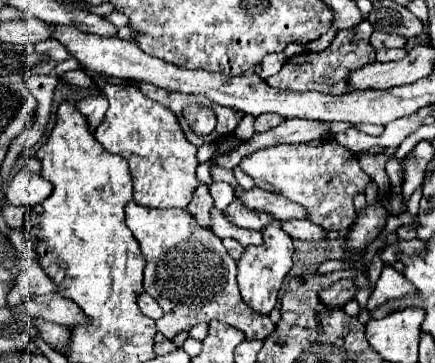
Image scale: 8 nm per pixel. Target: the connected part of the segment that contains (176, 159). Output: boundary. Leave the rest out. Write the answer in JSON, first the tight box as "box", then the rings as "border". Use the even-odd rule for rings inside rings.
{"box":[95,84,199,208],"border":[[[105,84],[103,94],[109,100],[109,110],[105,112],[103,122],[95,130],[95,140],[111,154],[119,154],[129,162],[129,172],[133,178],[133,198],[141,206],[149,208],[185,208],[193,196],[193,190],[197,188],[197,176],[195,168],[199,164],[197,160],[197,146],[191,144],[185,136],[185,132],[179,126],[177,116],[161,106],[159,102],[149,100],[137,86],[129,84]]]}

